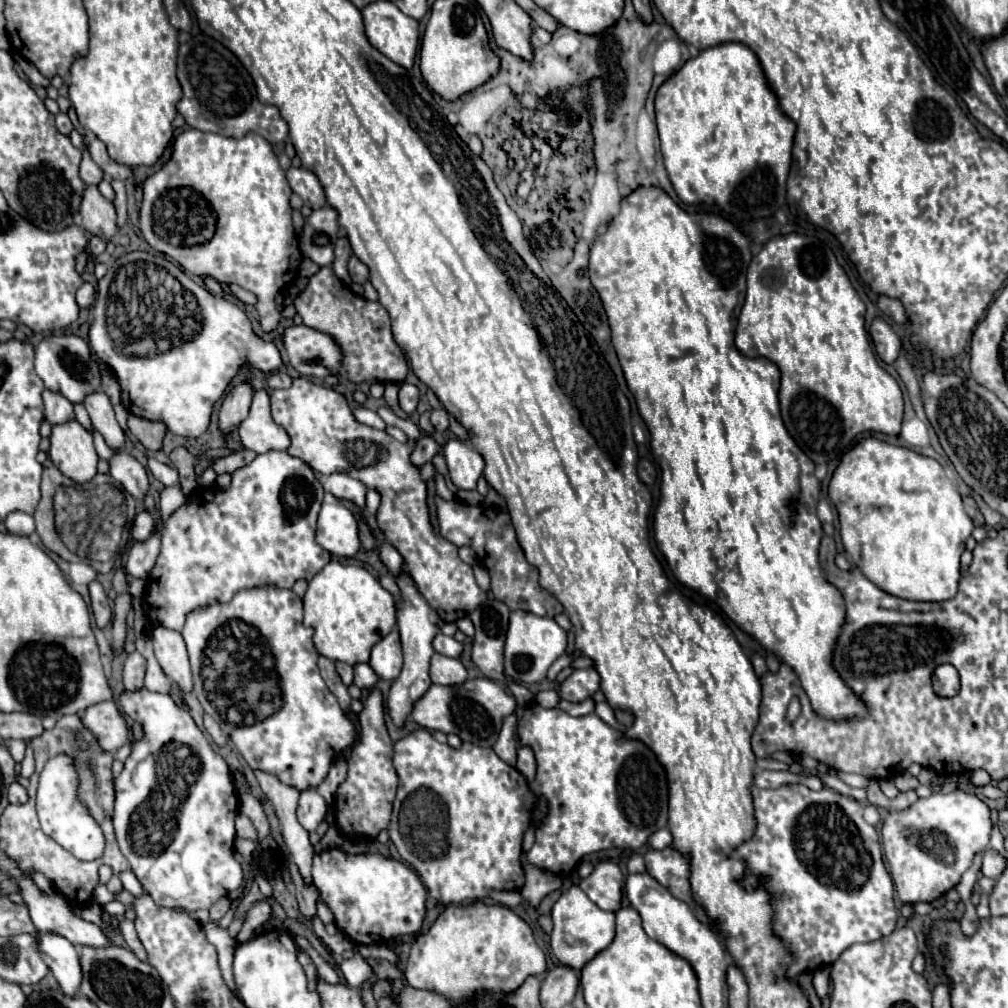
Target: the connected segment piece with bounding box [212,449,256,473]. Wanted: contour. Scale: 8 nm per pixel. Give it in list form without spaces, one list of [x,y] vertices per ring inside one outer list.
[[[248,449],[234,451],[234,453],[226,455],[226,457],[216,459],[214,465],[212,465],[212,469],[214,469],[214,471],[232,471],[232,473],[234,473],[236,469],[244,467],[246,463],[250,463],[254,457],[256,457],[256,453],[254,453],[254,451],[248,451]]]

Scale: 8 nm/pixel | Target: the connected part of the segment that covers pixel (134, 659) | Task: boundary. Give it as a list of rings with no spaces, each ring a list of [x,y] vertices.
[[[136,651],[129,653],[123,669],[124,688],[134,691],[143,687],[146,661]]]

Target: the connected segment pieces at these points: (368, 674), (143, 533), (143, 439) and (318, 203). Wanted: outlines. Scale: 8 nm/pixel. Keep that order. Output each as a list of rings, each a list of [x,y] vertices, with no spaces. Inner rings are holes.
[[[358,663],[354,665],[354,683],[360,689],[372,689],[378,683],[378,675],[374,673],[374,669],[366,663]]]
[[[142,509],[142,511],[136,515],[136,519],[134,519],[132,537],[134,537],[136,541],[144,541],[144,539],[148,539],[148,537],[154,533],[154,529],[156,529],[156,521],[154,521],[152,513],[146,511],[146,509]]]
[[[130,415],[128,417],[128,429],[130,429],[132,435],[138,437],[140,443],[144,443],[146,449],[158,451],[162,447],[162,437],[166,433],[166,425],[164,423],[152,423],[148,419]]]
[[[290,167],[286,171],[286,179],[290,189],[302,197],[302,201],[312,207],[312,209],[320,209],[326,205],[326,197],[324,197],[324,189],[318,181],[318,177],[304,169],[304,167]]]

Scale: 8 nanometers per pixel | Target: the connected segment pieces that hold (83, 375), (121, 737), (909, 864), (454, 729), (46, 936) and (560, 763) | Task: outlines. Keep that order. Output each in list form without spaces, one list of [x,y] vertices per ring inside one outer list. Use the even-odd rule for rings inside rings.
[[[46,335],[36,347],[36,373],[50,391],[62,393],[72,403],[82,403],[84,395],[100,389],[98,365],[90,357],[88,345],[76,335]]]
[[[102,701],[88,707],[82,715],[82,725],[94,733],[98,745],[104,751],[116,751],[120,745],[128,743],[128,727],[124,717],[118,713],[112,701]]]
[[[964,791],[936,793],[918,799],[904,811],[884,817],[882,847],[894,889],[904,903],[934,901],[956,887],[962,873],[972,865],[974,855],[986,851],[992,835],[990,807],[976,795]],[[958,849],[958,855],[956,855]]]
[[[478,677],[468,679],[466,683],[444,687],[444,685],[432,685],[424,697],[414,705],[412,719],[432,731],[442,733],[456,733],[462,741],[470,741],[480,747],[492,747],[498,741],[502,719],[510,715],[516,707],[514,697],[506,695],[506,691],[492,679]]]
[[[46,931],[38,937],[38,951],[56,977],[60,989],[72,997],[80,993],[78,987],[82,981],[82,969],[74,945],[66,937],[60,937],[54,931]]]
[[[532,705],[518,721],[518,737],[522,745],[532,747],[538,761],[538,773],[530,787],[536,795],[544,795],[550,807],[548,817],[536,831],[534,847],[530,853],[522,855],[522,861],[530,861],[536,867],[556,875],[566,875],[586,853],[608,847],[640,849],[654,831],[666,827],[668,787],[662,765],[644,743],[624,739],[622,733],[606,725],[596,713],[572,717],[560,709]]]

